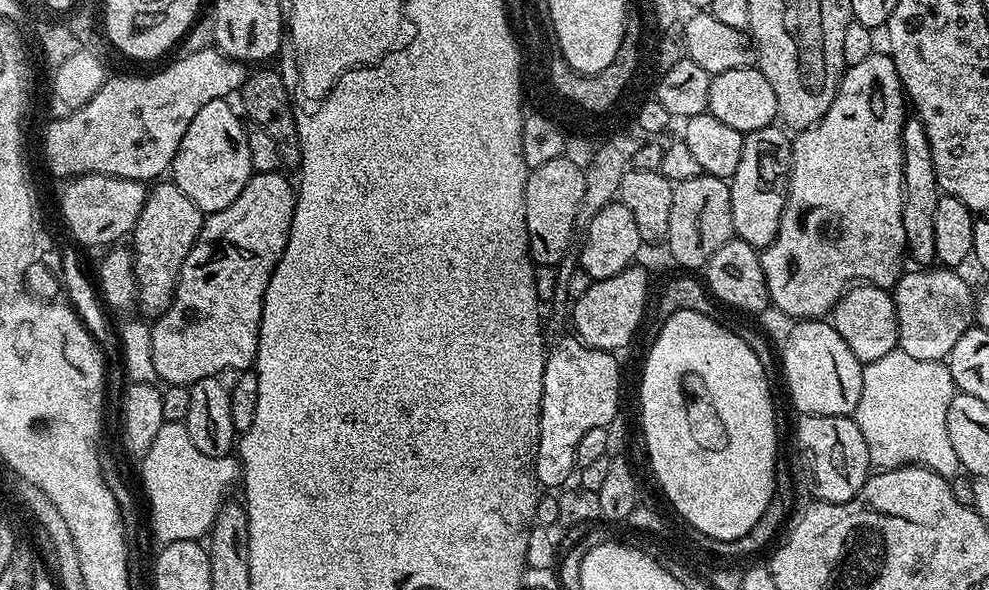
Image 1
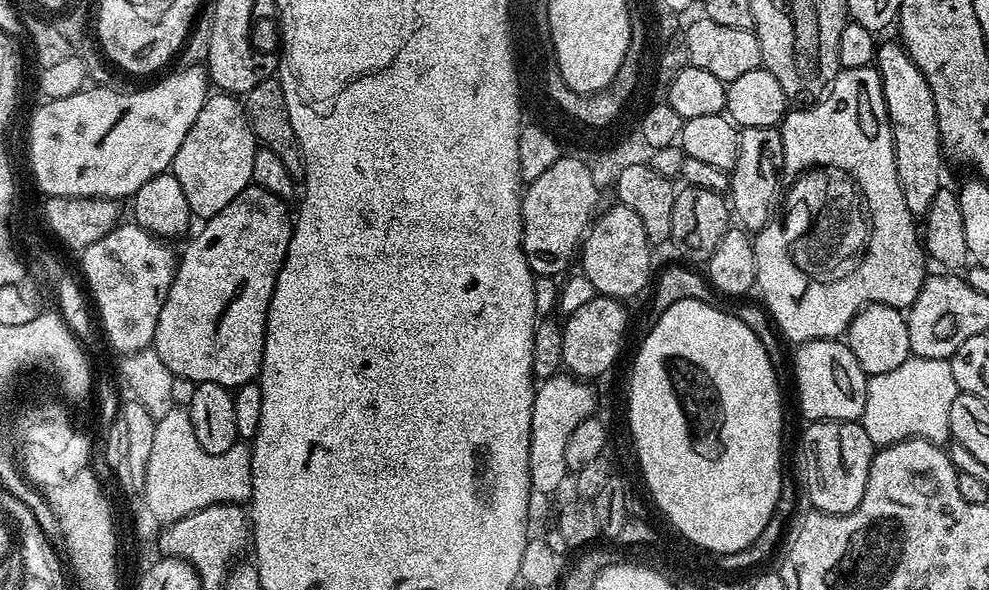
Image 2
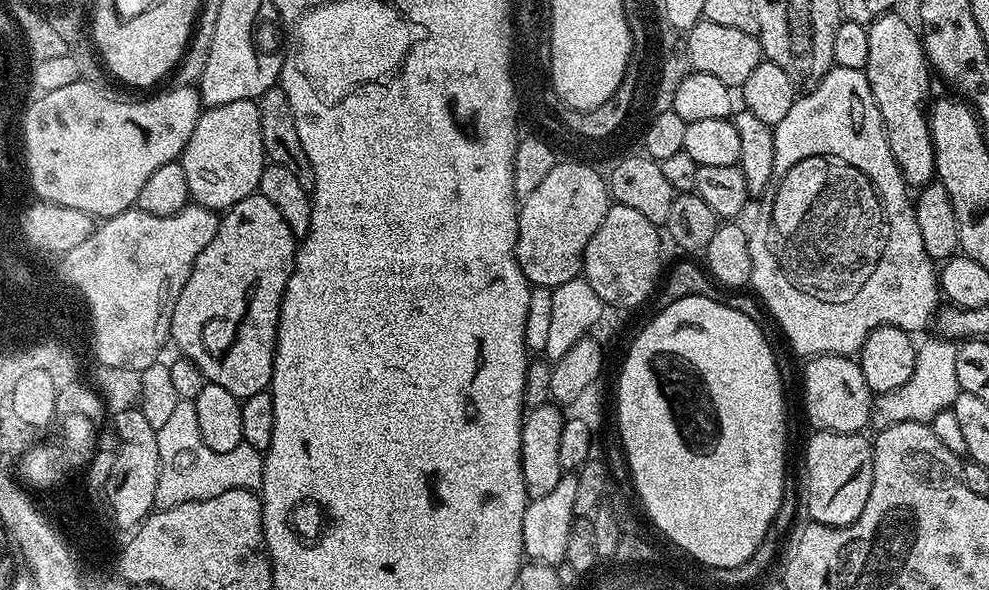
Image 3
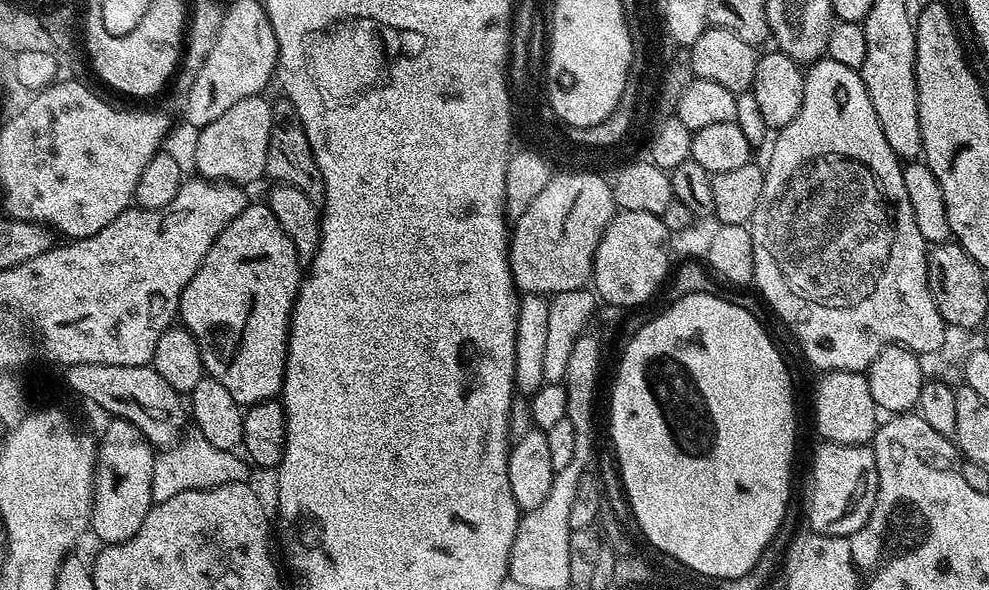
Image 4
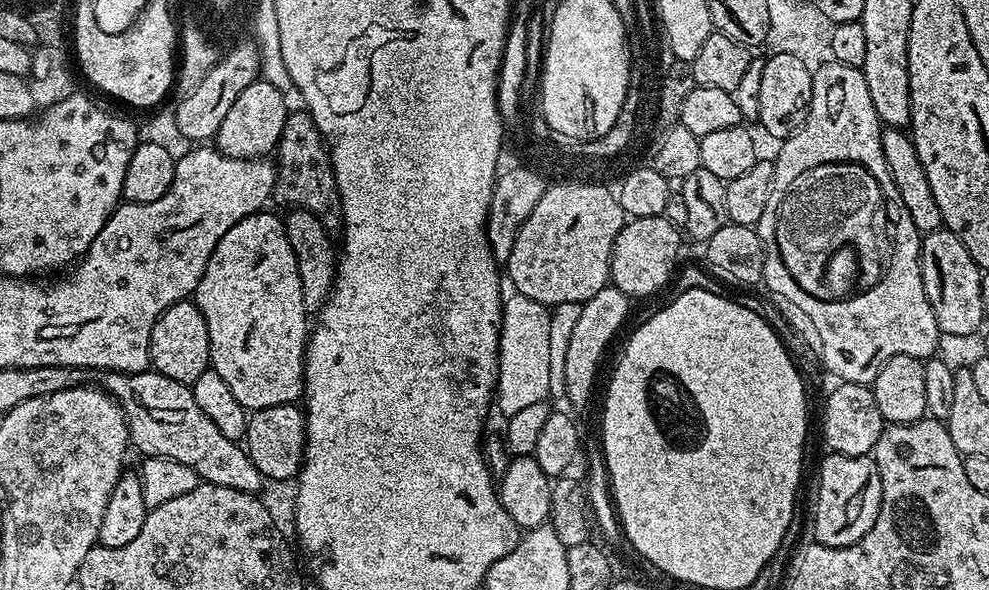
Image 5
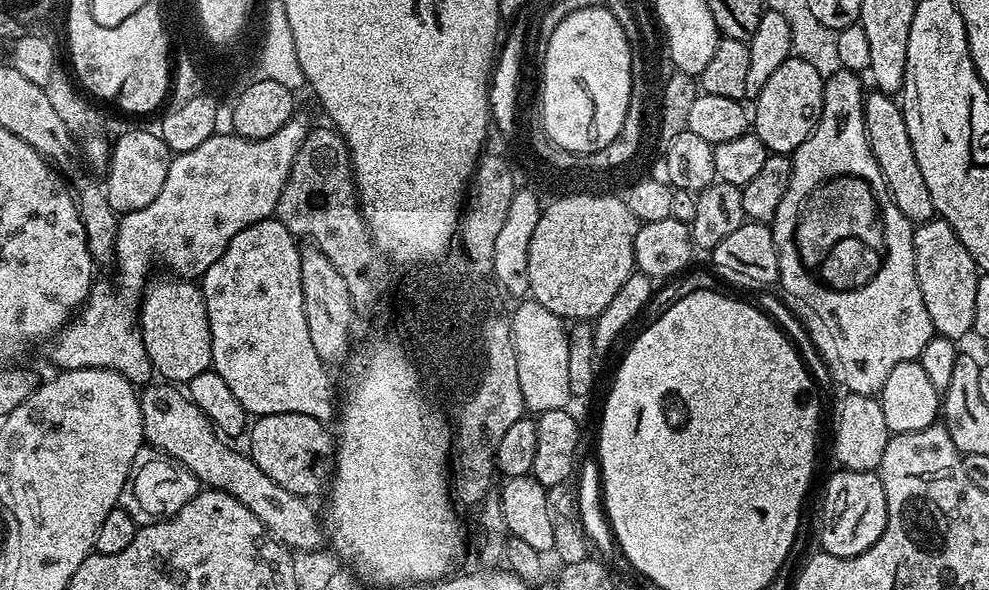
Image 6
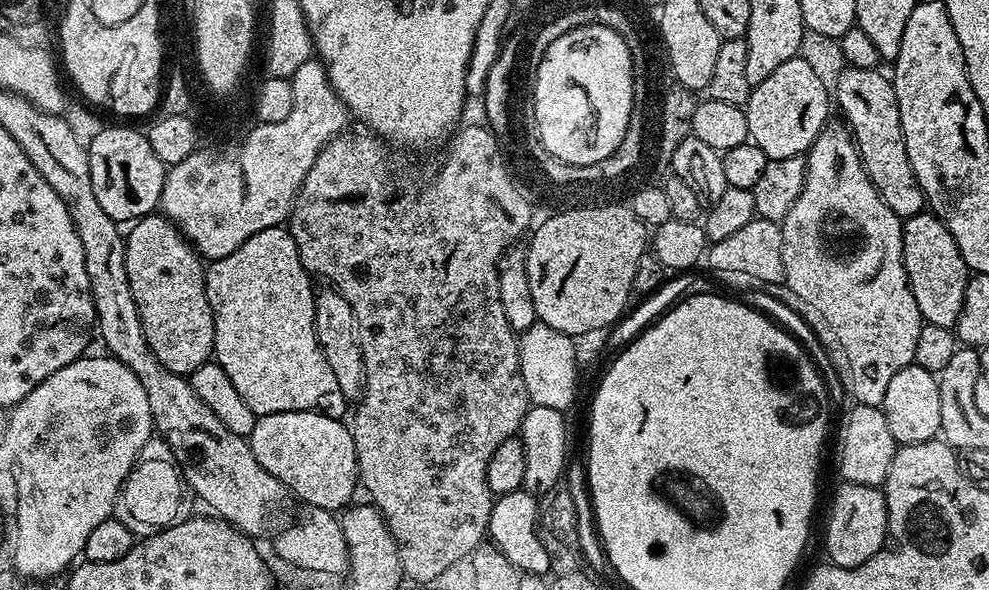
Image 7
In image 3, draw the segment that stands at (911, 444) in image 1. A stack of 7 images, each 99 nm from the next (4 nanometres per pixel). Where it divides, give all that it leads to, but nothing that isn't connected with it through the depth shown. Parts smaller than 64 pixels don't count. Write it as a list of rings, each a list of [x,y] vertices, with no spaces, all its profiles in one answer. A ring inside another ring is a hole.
[[[937,338],[921,343],[916,350],[914,374],[906,386],[898,386],[893,392],[882,392],[872,405],[871,423],[877,429],[889,428],[898,422],[931,422],[939,412],[949,411],[961,392],[956,373],[957,345],[951,339]]]

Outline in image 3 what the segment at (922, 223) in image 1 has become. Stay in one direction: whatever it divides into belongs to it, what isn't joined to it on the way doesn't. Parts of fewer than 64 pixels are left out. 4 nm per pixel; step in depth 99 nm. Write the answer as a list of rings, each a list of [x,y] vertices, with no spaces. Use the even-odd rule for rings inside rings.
[[[899,11],[885,12],[883,16],[867,25],[870,34],[870,58],[866,58],[864,71],[870,82],[870,94],[874,94],[874,102],[878,106],[878,114],[882,114],[882,126],[886,130],[886,138],[890,142],[890,154],[894,154],[894,162],[898,162],[898,170],[902,170],[902,178],[909,189],[919,190],[926,184],[933,183],[936,176],[936,151],[932,145],[932,126],[930,123],[930,99],[933,73],[930,71],[928,57],[924,54],[924,41],[919,31],[915,32],[902,17]]]

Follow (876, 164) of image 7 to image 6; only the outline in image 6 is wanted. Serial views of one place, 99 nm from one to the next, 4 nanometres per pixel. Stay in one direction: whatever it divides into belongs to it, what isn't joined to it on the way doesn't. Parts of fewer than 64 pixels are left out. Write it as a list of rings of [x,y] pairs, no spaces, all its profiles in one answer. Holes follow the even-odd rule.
[[[869,91],[864,98],[864,125],[870,142],[870,150],[874,158],[878,158],[878,170],[882,170],[882,178],[890,190],[890,198],[910,218],[914,226],[925,224],[936,216],[934,198],[930,198],[930,190],[922,179],[922,169],[918,166],[918,158],[914,158],[914,146],[910,146],[910,134],[906,130],[904,110],[889,93]]]

